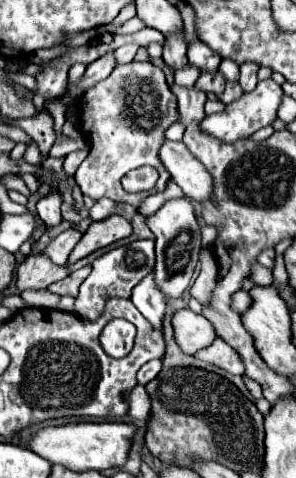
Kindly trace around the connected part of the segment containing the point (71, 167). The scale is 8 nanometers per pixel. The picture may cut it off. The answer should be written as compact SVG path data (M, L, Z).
M74 151L74 153L66 155L66 159L64 159L64 171L66 171L68 175L74 175L74 171L80 167L80 163L82 163L86 157L88 157L88 151Z

